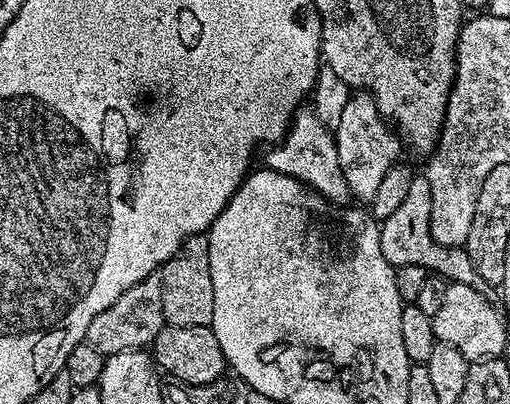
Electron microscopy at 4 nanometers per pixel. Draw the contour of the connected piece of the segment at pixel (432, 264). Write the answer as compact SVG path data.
M414 177L405 200L399 204L399 209L395 209L395 213L391 213L391 217L383 220L380 228L383 257L387 257L394 269L415 265L424 267L426 272L440 276L449 283L476 288L482 286L479 273L475 273L475 265L471 265L471 257L464 247L444 247L431 235L431 185L423 177Z

